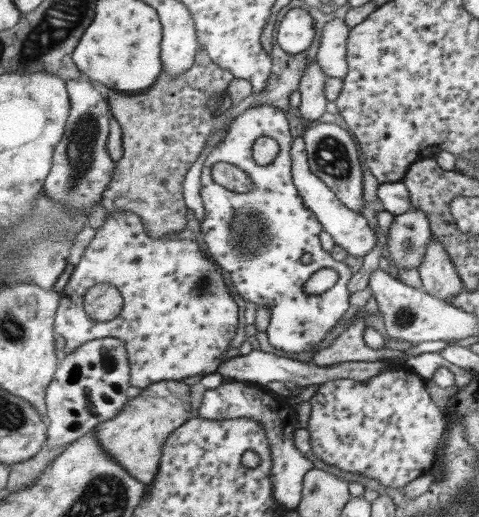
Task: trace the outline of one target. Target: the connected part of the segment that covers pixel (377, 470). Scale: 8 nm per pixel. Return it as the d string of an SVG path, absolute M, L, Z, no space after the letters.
M404 363L388 366L366 382L346 378L321 384L309 400L312 415L306 429L311 451L326 464L371 477L388 487L403 488L416 477L424 475L434 466L434 457L444 433L442 411L426 391L424 380Z

